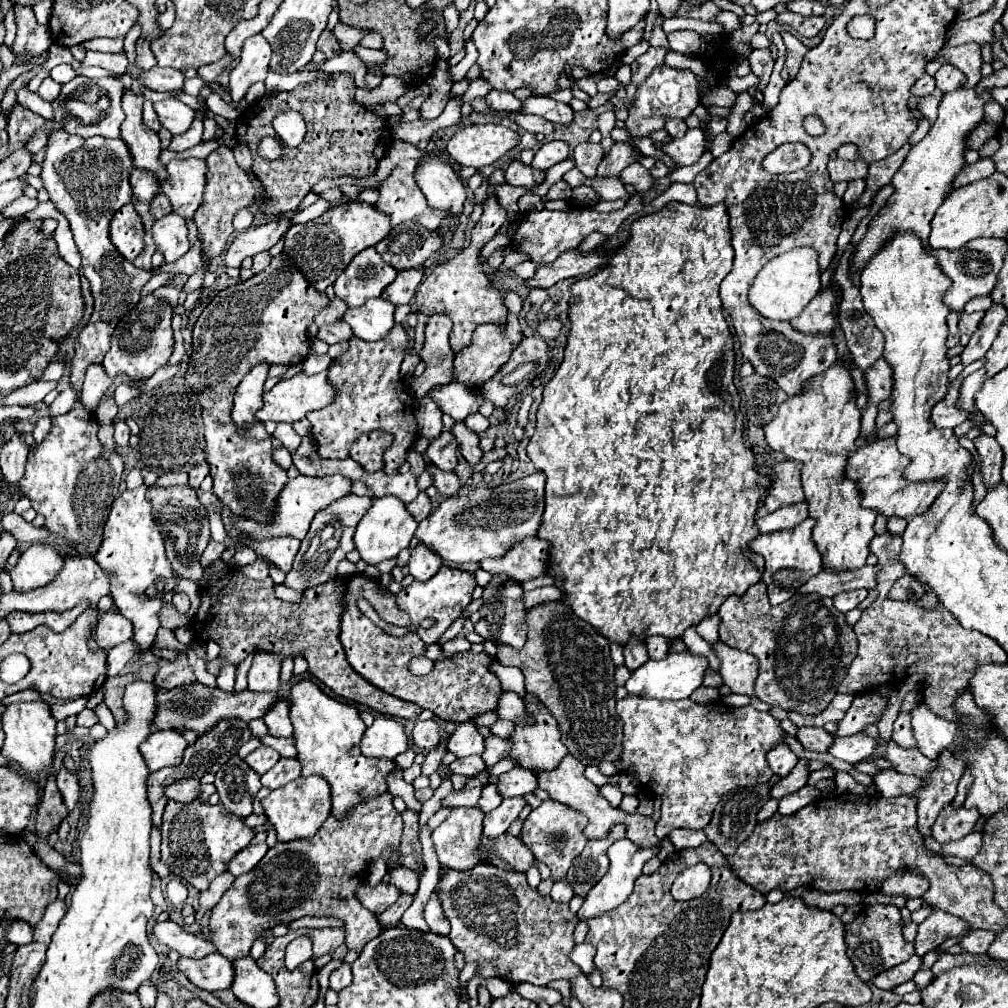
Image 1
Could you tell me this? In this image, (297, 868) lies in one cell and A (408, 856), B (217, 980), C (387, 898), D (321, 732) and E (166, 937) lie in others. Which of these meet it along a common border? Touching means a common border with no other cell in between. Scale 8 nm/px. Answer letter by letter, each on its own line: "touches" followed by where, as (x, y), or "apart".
A: touches (402, 830)
B: touches (224, 956)
C: touches (362, 904)
D: touches (356, 805)
E: touches (214, 944)

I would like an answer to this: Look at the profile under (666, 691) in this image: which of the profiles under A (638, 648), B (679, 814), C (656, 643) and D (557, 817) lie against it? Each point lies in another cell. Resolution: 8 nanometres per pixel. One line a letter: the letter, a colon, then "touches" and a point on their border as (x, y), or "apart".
A: touches (640, 665)
B: touches (658, 698)
C: touches (659, 659)
D: apart

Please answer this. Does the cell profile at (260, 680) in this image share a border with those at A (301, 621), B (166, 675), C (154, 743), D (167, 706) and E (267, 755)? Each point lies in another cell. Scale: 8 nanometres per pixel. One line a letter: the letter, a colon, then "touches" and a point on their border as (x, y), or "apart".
A: touches (270, 652)
B: apart
C: apart
D: touches (261, 691)
E: apart

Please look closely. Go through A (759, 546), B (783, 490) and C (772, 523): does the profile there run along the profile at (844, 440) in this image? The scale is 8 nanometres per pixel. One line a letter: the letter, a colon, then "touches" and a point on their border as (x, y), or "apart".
A: touches (814, 543)
B: touches (800, 475)
C: touches (807, 508)

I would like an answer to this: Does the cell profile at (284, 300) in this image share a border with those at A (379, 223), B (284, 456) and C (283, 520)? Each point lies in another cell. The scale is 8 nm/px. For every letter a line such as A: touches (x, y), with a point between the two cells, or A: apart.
A: touches (302, 273)
B: touches (276, 463)
C: touches (275, 510)

